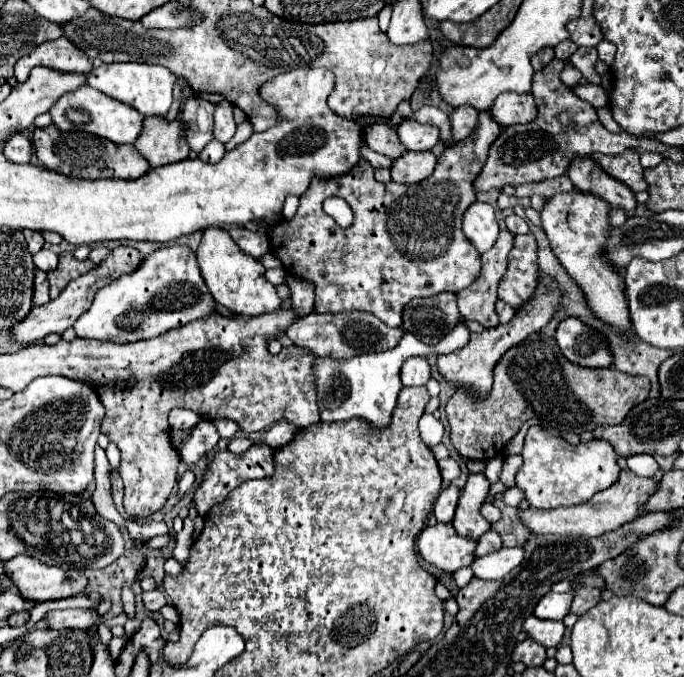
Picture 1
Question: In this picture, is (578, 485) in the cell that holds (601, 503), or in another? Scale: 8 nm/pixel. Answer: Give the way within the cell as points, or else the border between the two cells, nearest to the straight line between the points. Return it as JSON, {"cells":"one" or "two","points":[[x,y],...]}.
{"cells":"two","points":[[529,508],[549,510],[555,507],[581,505],[581,503],[592,499],[595,493],[604,491],[611,487],[611,485],[617,484],[622,470]]}

